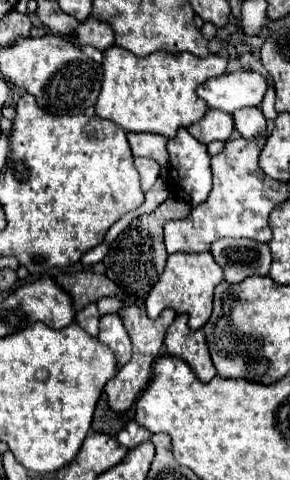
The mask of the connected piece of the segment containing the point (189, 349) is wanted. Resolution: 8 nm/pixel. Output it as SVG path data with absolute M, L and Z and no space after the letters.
M179 314L167 330L165 336L167 352L185 360L201 382L209 382L217 372L209 356L205 334L201 330L191 330L187 326L187 316Z

